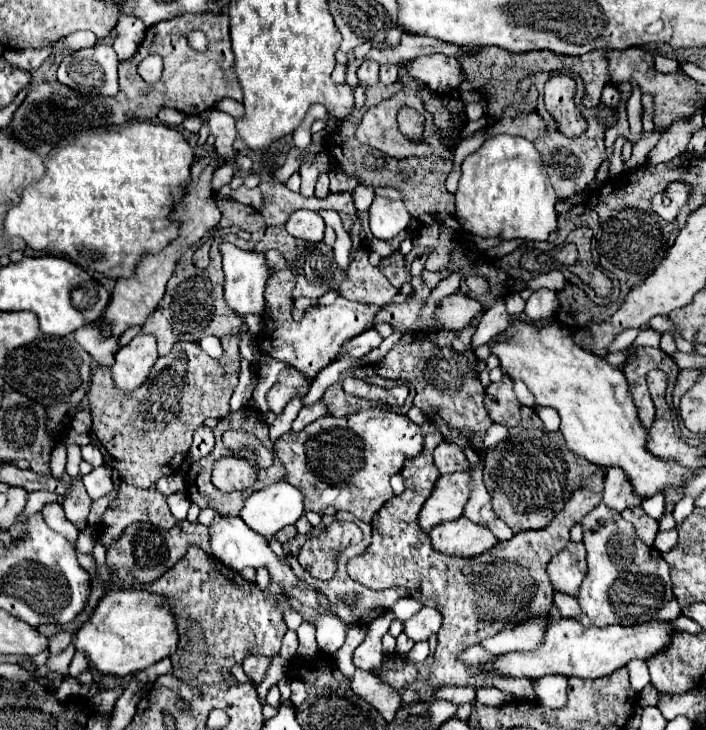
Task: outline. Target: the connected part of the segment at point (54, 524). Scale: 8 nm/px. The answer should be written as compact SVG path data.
M50 502L50 504L46 504L46 506L42 508L42 514L44 514L46 524L48 524L52 530L60 532L62 536L66 536L66 538L74 544L74 540L76 540L76 536L78 536L78 530L66 520L64 510L62 510L62 504Z

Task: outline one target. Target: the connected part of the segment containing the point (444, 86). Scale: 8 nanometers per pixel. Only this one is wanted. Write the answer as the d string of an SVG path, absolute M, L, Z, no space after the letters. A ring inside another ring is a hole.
M440 54L418 56L416 60L410 60L398 66L406 68L406 72L412 78L428 84L428 88L432 88L432 92L438 92L438 94L452 92L454 88L458 88L462 80L460 64L454 58L440 56Z

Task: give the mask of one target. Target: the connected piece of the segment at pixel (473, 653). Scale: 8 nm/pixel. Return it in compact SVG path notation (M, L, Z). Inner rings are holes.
M474 644L472 648L466 648L464 652L460 652L460 660L464 660L466 664L476 664L480 660L486 662L486 658L490 660L490 652L484 650L480 644Z

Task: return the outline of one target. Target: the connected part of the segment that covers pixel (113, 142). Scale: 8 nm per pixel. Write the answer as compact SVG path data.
M134 122L114 132L94 134L80 146L68 144L48 158L46 174L24 188L22 200L6 214L2 236L20 236L32 250L66 256L88 272L128 278L134 274L138 260L146 252L160 252L178 236L168 214L186 192L192 162L194 152L182 134L164 124L152 122Z

